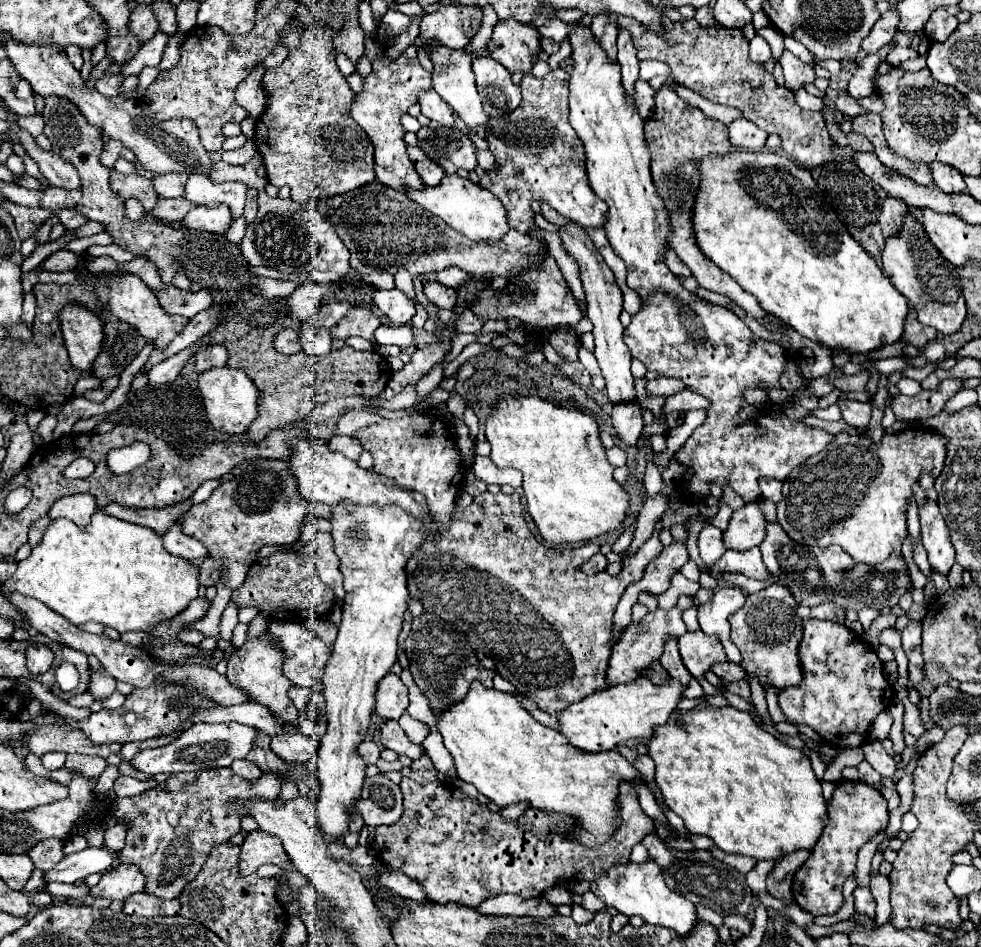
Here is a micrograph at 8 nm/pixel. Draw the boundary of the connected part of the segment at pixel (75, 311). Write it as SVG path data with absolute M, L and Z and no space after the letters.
M68 306L60 314L64 340L68 344L70 364L86 376L92 376L92 364L102 346L102 322L100 318L82 306Z

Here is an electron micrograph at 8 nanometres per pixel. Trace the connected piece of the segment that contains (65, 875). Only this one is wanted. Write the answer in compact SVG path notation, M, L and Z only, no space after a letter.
M86 848L82 852L66 856L56 868L44 872L48 882L78 882L84 880L88 874L104 872L112 868L114 860L120 860L120 852L112 852L106 848Z

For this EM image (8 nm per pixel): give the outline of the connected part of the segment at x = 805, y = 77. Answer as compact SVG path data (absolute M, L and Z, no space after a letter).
M784 50L782 58L780 58L780 64L782 64L782 68L784 68L786 86L788 86L792 92L802 90L806 84L812 84L814 78L816 78L814 68L802 64L802 62L800 62L792 52L788 52L788 50Z

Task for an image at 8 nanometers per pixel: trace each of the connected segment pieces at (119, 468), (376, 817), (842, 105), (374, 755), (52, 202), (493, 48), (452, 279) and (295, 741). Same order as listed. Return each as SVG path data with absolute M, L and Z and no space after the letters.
M132 444L132 446L124 446L124 448L118 448L118 450L112 450L110 454L108 454L108 466L110 466L110 470L112 472L116 472L116 474L124 474L124 472L128 472L130 468L134 470L136 466L140 466L140 464L144 464L150 456L150 450L148 450L148 446L144 446L144 444Z
M384 774L370 776L364 782L362 794L356 802L360 816L366 826L392 826L402 816L402 792Z
M847 91L841 93L835 100L835 106L838 110L843 112L843 114L850 117L856 117L864 114L864 110L859 106L859 104L852 98Z
M364 740L358 748L360 748L360 754L364 756L364 760L366 760L368 764L376 764L376 762L380 760L380 746L378 746L376 742Z
M48 188L48 190L44 190L44 194L42 194L42 198L40 198L40 206L52 208L52 210L72 208L72 206L78 204L80 196L82 196L82 188L76 188L76 190Z
M500 20L494 26L490 42L482 48L484 56L500 60L508 72L530 72L534 54L540 50L540 34L532 24L520 24L518 20Z
M446 268L446 270L442 270L442 272L438 272L436 274L436 280L440 282L440 284L444 284L444 286L448 286L448 288L458 288L458 286L462 286L462 282L466 280L466 272L464 270L460 270L460 268Z
M286 732L272 738L270 748L286 762L308 762L318 752L318 742L302 732Z

